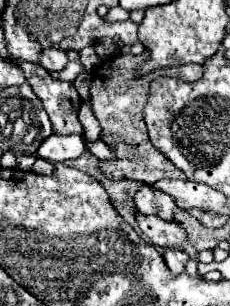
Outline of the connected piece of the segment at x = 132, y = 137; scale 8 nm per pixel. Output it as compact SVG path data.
M148 51L142 55L114 55L114 59L106 59L110 63L102 63L96 73L90 75L90 101L96 119L102 125L102 141L106 141L110 147L116 151L116 159L112 161L102 161L100 169L104 171L106 177L126 177L134 179L140 183L151 184L157 180L174 178L187 180L186 175L174 167L148 139L148 129L144 123L144 107L150 95L150 83L152 79L160 77L158 73L164 73L168 77L178 77L182 81L198 81L202 77L202 65L182 65L182 67L162 67L156 71L150 71L142 77L136 77L136 69L148 61Z

